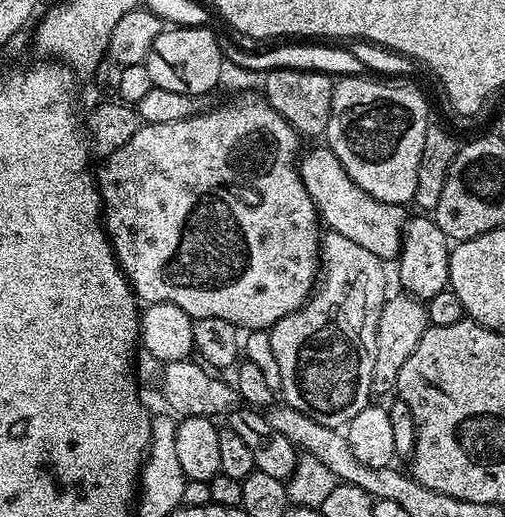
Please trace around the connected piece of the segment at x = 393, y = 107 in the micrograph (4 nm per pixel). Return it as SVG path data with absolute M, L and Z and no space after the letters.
M373 76L338 77L333 83L331 116L327 120L327 128L325 129L323 138L329 147L329 151L336 156L339 164L343 164L347 176L351 176L351 180L355 180L355 184L359 184L359 188L363 188L363 192L375 196L377 200L383 200L396 206L405 206L412 203L415 196L415 183L419 181L419 160L423 156L423 136L427 136L427 128L431 124L431 118L429 118L429 106L425 103L424 96L415 87L396 86L393 82L397 83L393 80L378 80Z

